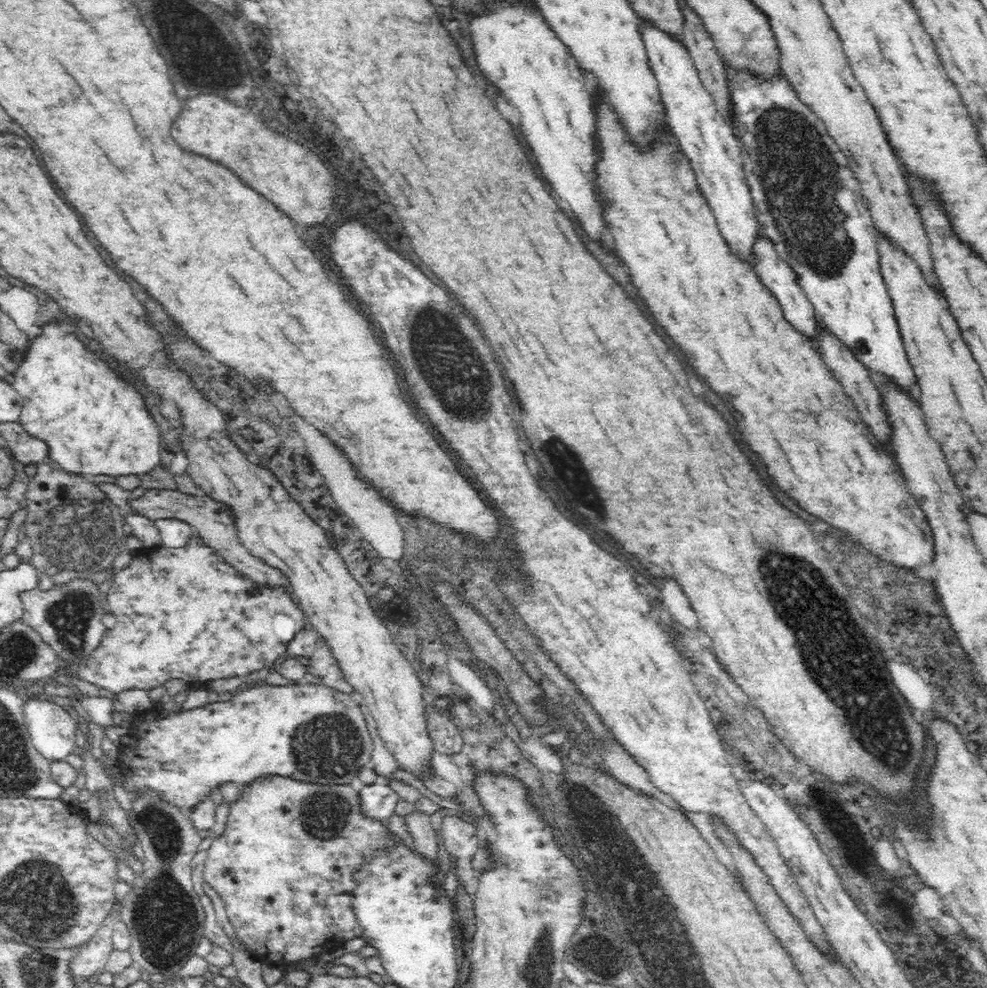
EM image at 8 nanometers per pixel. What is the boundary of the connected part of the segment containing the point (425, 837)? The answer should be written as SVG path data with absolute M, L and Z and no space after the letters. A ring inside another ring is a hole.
M414 808L402 815L405 818L408 834L412 836L417 850L426 855L436 856L438 844L434 829L432 829L431 814Z

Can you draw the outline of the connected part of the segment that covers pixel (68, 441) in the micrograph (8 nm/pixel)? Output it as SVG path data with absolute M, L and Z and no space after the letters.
M48 324L48 326L44 326L42 340L31 341L32 346L30 346L30 352L28 352L26 360L22 362L22 366L18 368L18 372L13 374L15 377L13 388L18 391L18 394L22 397L22 400L24 400L24 406L21 408L19 416L19 423L22 425L23 431L46 445L49 462L58 466L60 470L74 476L85 478L92 478L93 476L114 476L114 478L118 478L118 476L142 476L148 473L159 473L162 440L160 440L158 426L154 424L154 420L150 418L150 414L148 414L148 412L144 410L144 406L142 406L142 398L140 398L130 386L126 386L124 382L120 382L120 380L116 378L116 374L114 374L106 364L102 364L92 352L88 352L88 350L82 346L82 342L70 340L70 338L74 338L74 336L72 336L72 334L66 334L66 332L62 330L61 325Z

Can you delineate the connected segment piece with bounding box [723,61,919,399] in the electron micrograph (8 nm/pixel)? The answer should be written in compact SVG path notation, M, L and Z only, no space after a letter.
M723 61L723 75L728 95L729 123L738 141L748 186L752 186L750 192L754 198L758 230L776 243L782 259L793 268L797 283L813 307L816 320L842 339L873 375L893 376L908 388L910 395L918 399L919 388L906 358L893 304L878 270L876 246L870 234L872 218L868 208L862 204L862 190L848 168L848 160L828 134L824 122L804 104L780 67L763 73Z

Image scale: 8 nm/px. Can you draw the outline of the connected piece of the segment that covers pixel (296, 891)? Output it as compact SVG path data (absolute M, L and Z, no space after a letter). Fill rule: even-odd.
M273 779L253 783L250 787L244 788L242 800L230 806L230 814L223 836L216 837L208 850L208 858L205 860L204 880L212 890L218 894L218 898L225 904L225 910L231 922L235 934L248 945L248 950L263 962L273 963L281 959L294 964L304 961L307 958L316 958L321 952L332 948L338 940L358 940L359 928L355 923L351 911L349 892L353 882L349 878L350 873L356 864L365 856L370 856L372 850L380 845L390 843L390 836L393 836L385 827L386 823L370 822L359 815L357 792L350 786L319 786L314 784L302 784L287 779Z

